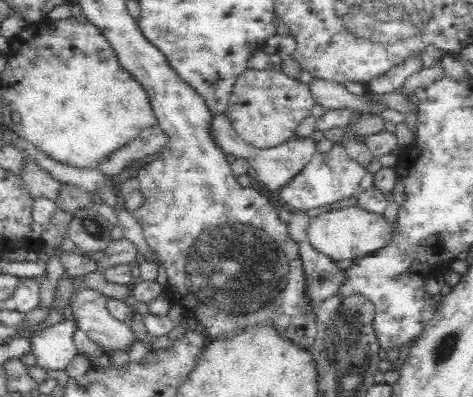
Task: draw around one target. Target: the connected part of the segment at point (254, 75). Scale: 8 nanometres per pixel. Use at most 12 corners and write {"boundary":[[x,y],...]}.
{"boundary":[[247,68],[225,110],[252,146],[288,142],[312,116],[307,84]]}

